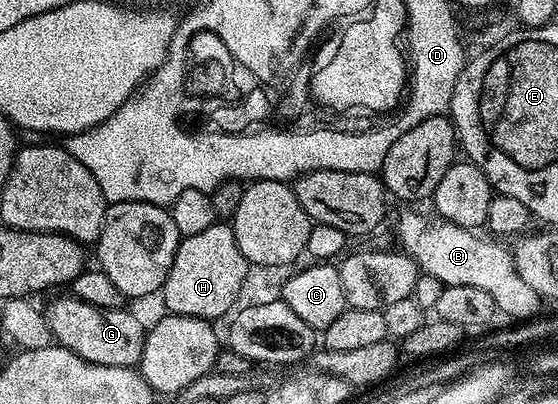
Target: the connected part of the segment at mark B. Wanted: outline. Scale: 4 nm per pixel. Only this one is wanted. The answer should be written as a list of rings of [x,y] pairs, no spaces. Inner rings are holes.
[[[402,213],[398,217],[398,241],[401,252],[418,264],[422,273],[432,275],[443,285],[481,287],[488,291],[496,303],[499,314],[507,313],[516,319],[530,319],[539,311],[540,298],[524,279],[514,270],[514,259],[505,244],[489,236],[478,237],[475,230],[462,229],[450,221],[443,221],[437,215],[426,218],[422,213]],[[490,240],[490,241],[489,241]],[[498,244],[498,245],[497,245]]]

